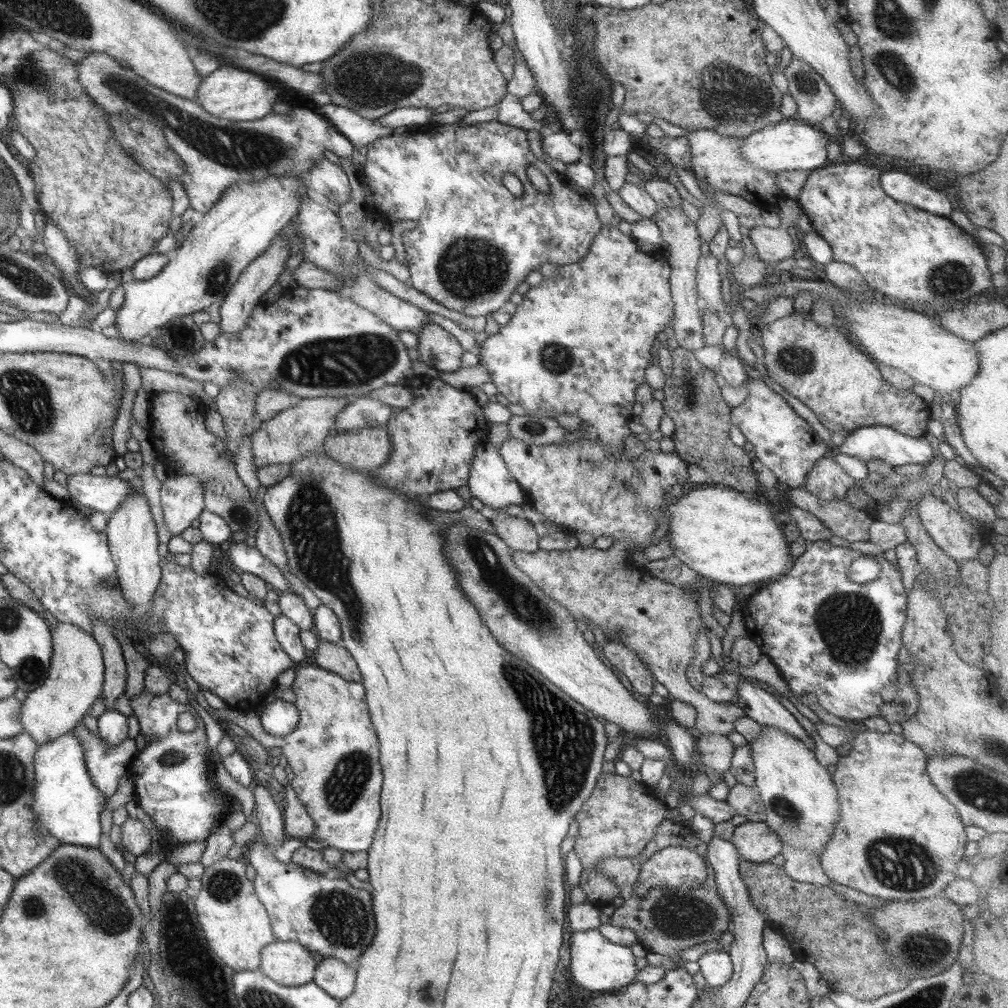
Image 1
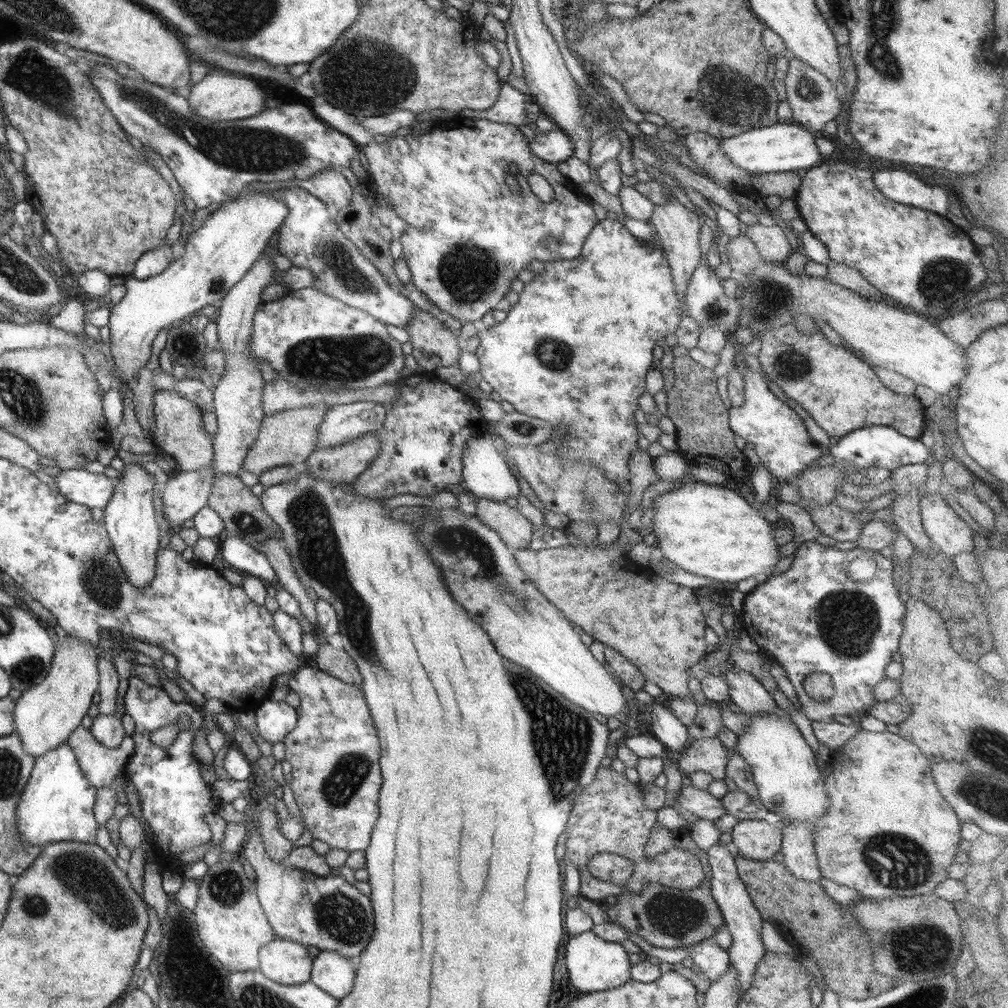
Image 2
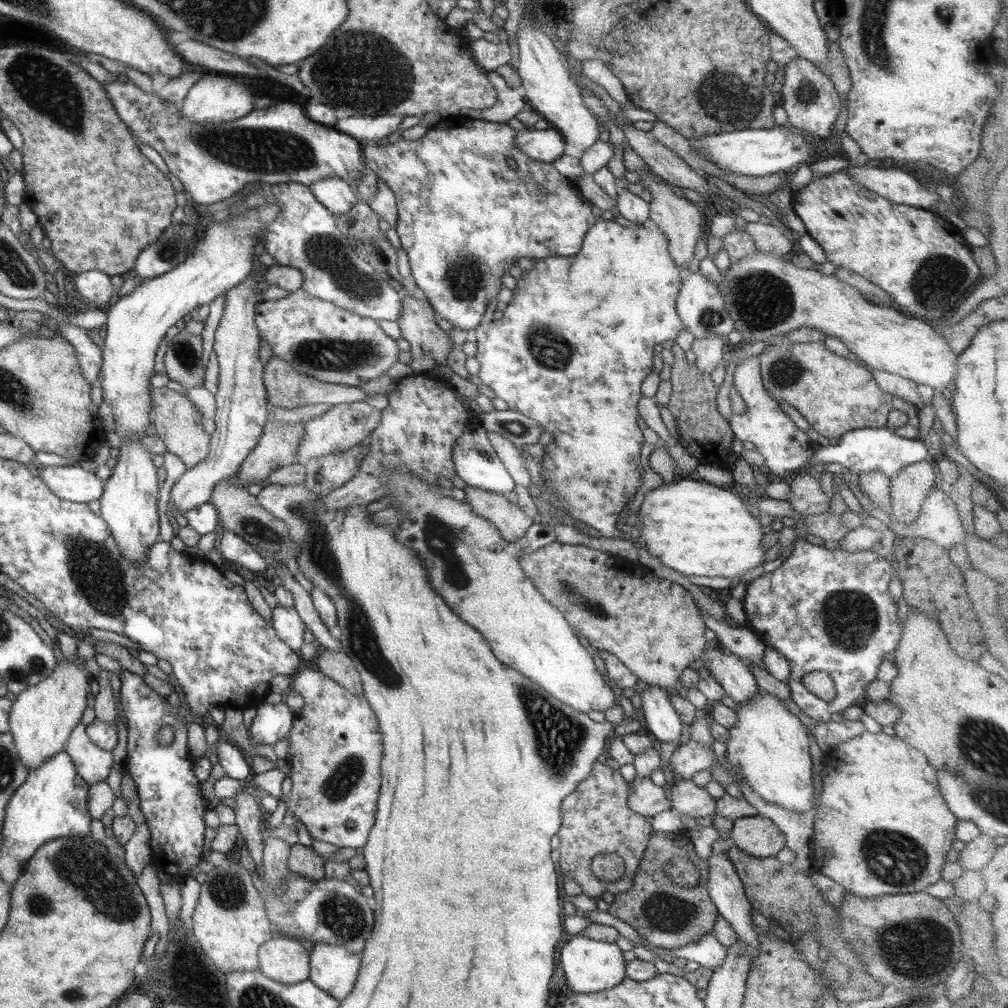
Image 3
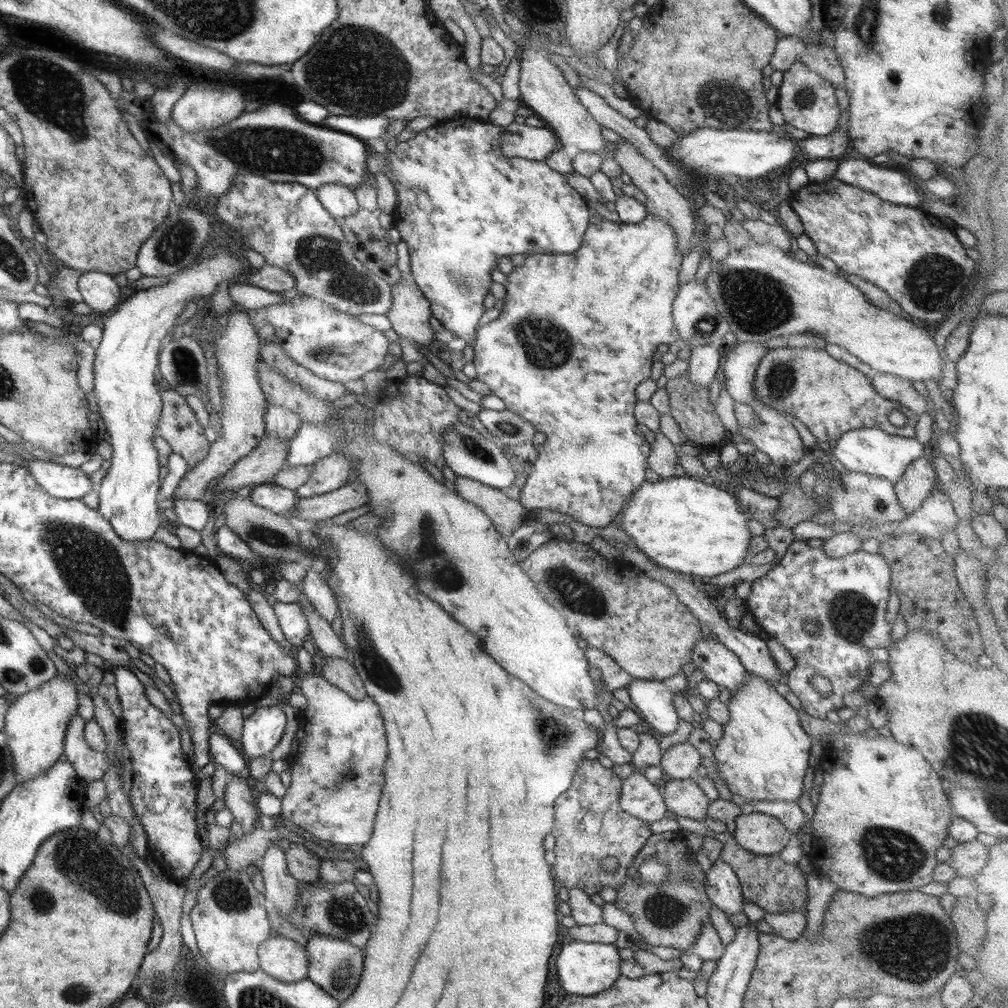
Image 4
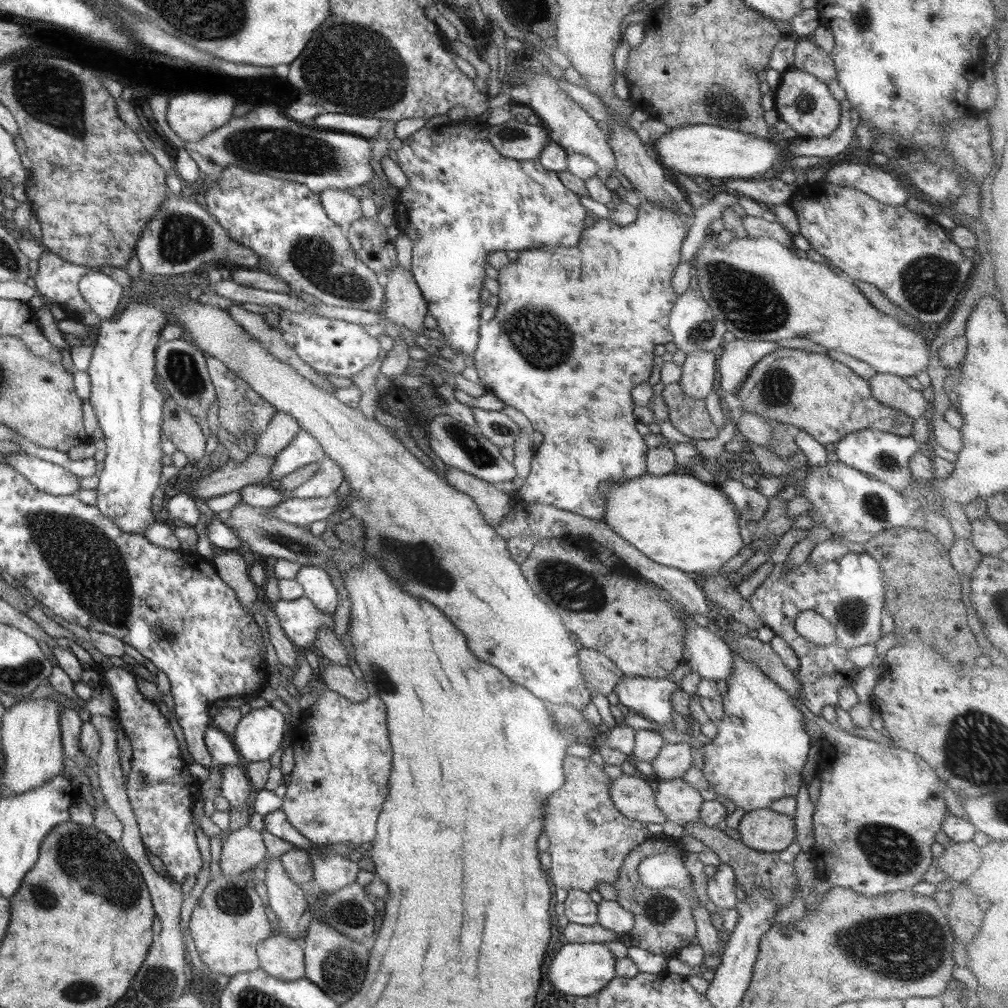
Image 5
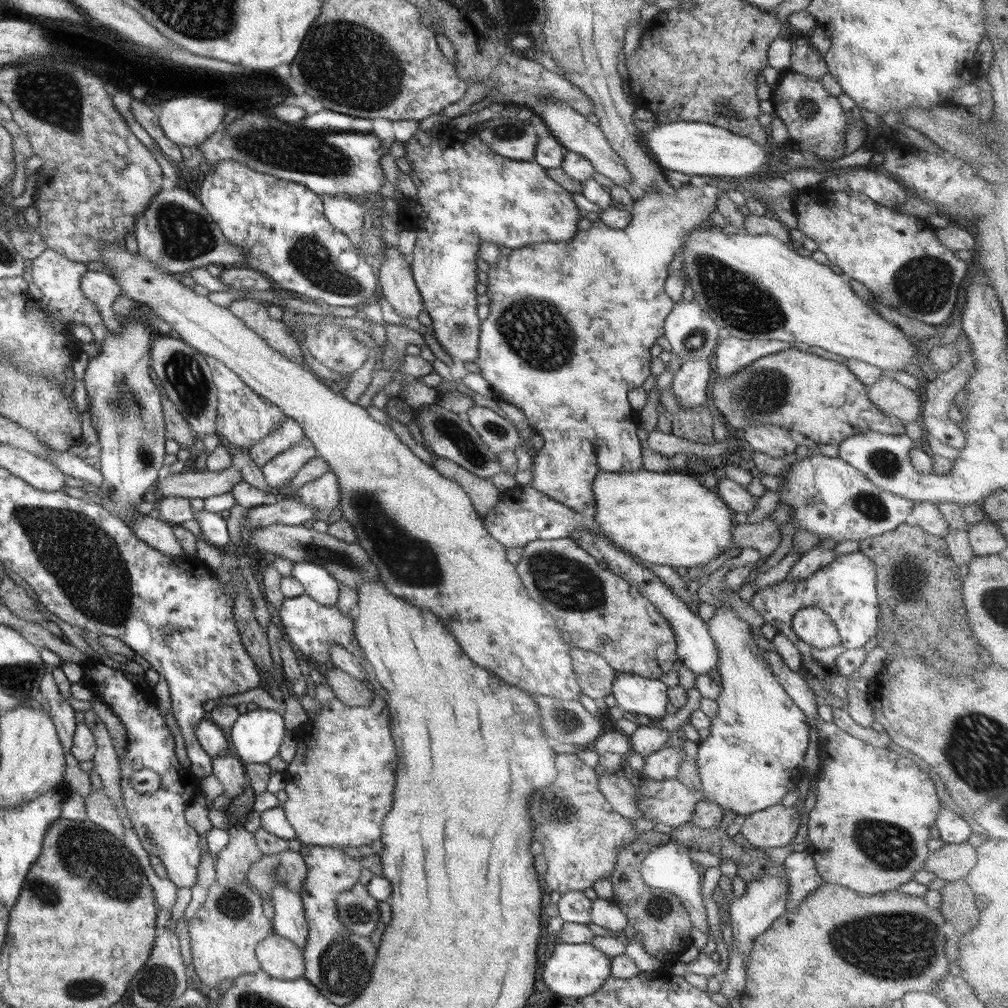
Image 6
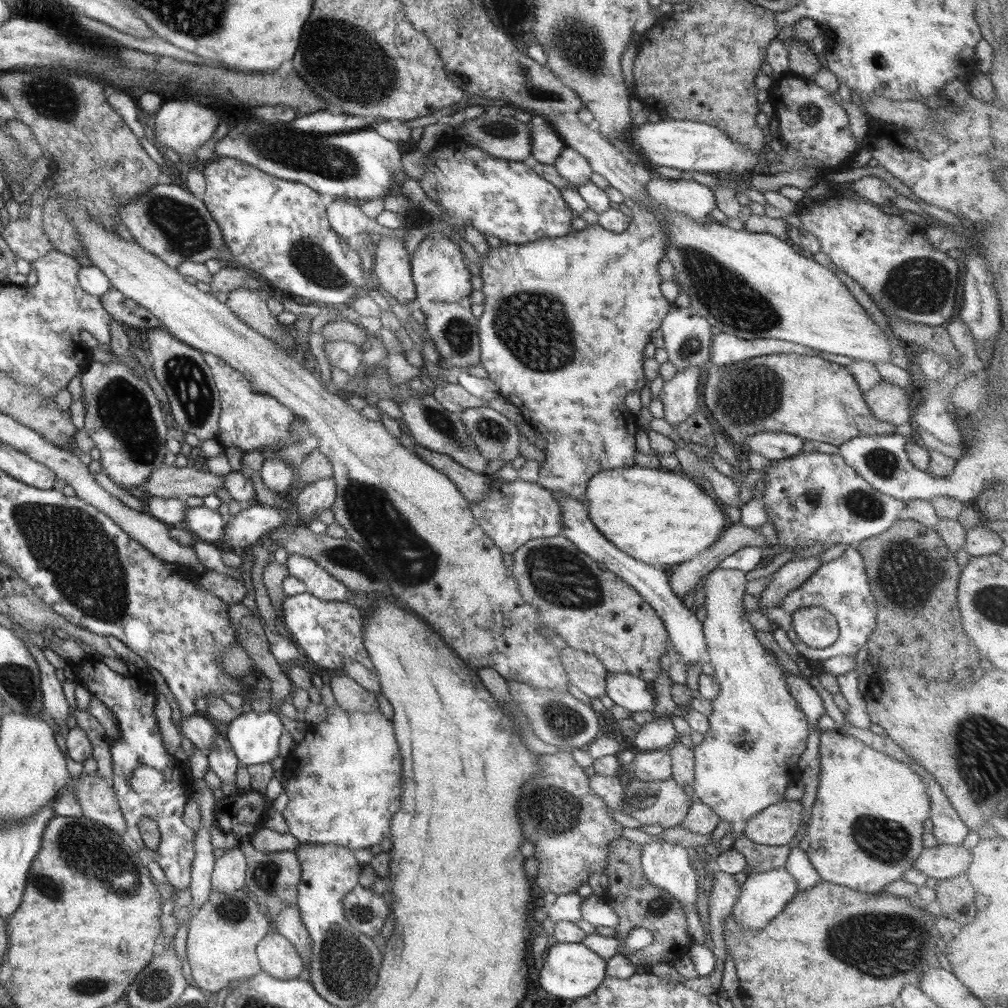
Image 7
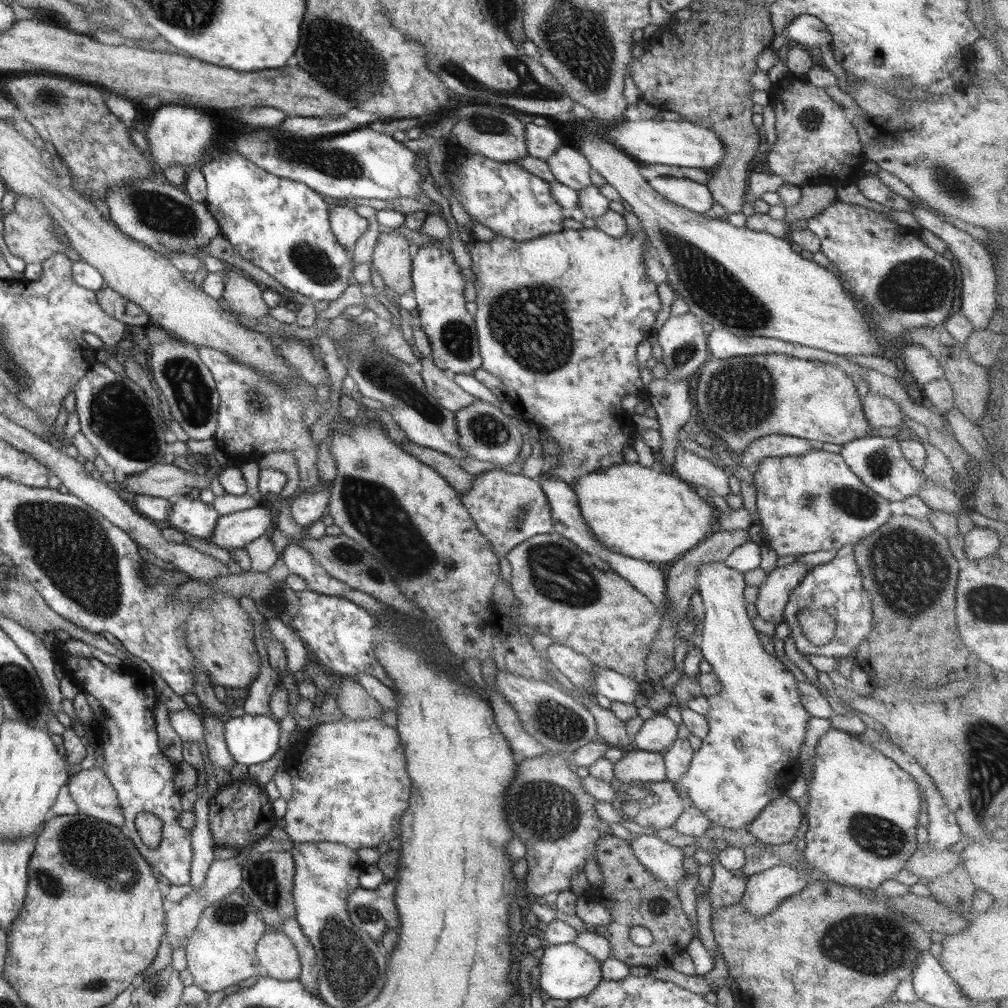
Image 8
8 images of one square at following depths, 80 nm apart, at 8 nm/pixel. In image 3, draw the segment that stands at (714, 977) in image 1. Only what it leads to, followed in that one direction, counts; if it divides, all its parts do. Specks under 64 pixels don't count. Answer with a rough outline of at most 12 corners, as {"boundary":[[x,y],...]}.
{"boundary":[[715,933],[698,942],[669,950],[664,956],[694,960],[702,967],[720,968],[727,955]]}

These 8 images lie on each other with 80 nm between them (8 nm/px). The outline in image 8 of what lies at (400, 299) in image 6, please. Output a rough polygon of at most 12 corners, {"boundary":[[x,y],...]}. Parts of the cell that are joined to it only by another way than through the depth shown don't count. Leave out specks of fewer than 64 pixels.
{"boundary":[[398,229],[377,238],[370,261],[398,296],[413,288],[410,243]]}

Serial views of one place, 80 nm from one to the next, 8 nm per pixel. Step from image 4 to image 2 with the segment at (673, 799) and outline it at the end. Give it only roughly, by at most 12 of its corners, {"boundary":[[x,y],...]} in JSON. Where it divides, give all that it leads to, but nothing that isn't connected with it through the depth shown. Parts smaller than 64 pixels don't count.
{"boundary":[[693,785],[675,806],[706,820],[726,815],[720,799]]}

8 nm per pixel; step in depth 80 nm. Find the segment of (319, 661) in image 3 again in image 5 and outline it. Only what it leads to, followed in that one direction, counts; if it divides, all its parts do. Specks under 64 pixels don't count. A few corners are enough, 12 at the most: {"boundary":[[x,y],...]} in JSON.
{"boundary":[[349,666],[322,668],[326,686],[360,703],[371,691]]}

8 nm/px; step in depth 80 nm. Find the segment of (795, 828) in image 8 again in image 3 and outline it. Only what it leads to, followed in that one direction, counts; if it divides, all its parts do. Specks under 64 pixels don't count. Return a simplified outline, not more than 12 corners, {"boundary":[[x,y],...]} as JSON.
{"boundary":[[740,817],[731,840],[758,858],[774,857],[786,838],[769,818]]}

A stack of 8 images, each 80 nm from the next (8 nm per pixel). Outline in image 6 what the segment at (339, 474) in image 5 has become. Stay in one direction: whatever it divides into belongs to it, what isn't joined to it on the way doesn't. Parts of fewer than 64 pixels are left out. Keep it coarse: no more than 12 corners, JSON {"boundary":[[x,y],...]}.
{"boundary":[[337,476],[304,484],[296,494],[306,506],[334,510],[339,505]]}

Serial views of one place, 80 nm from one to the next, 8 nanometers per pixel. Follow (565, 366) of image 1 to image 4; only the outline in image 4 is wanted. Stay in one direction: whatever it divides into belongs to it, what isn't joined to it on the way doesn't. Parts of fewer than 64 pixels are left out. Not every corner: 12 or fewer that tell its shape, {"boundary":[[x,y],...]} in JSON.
{"boundary":[[648,214],[529,254],[477,379],[546,435],[520,504],[604,528],[646,480],[634,388],[680,340]]}

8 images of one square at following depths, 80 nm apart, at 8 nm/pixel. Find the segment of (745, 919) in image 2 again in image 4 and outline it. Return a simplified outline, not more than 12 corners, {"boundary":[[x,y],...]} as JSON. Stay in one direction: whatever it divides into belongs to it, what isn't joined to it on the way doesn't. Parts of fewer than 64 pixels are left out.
{"boundary":[[719,857],[705,875],[710,903],[728,917],[745,896],[734,869]]}

